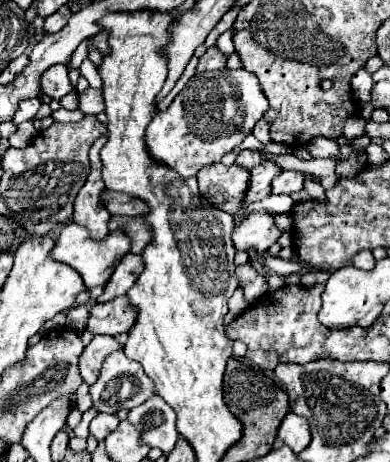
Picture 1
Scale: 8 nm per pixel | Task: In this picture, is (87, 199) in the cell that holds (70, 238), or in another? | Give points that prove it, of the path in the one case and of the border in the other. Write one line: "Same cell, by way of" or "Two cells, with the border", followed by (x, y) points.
Two cells, with the border (72, 220), (86, 227), (91, 237), (97, 241), (104, 239), (110, 230)

